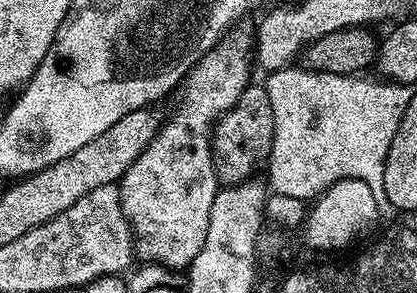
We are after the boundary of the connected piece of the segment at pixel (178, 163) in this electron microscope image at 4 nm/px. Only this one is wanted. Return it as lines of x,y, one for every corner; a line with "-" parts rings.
239,21
199,62
191,65
181,83
182,99
174,115
159,125
158,135
127,168
120,183
122,207
134,233
134,249
139,259
185,271
196,260
196,252
204,248
208,212
220,189
210,141
219,118
232,109
251,85
255,33
253,25

